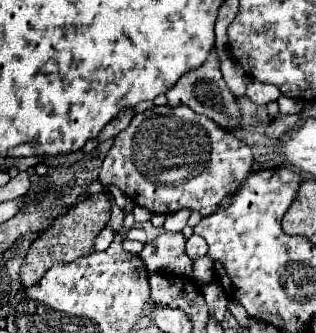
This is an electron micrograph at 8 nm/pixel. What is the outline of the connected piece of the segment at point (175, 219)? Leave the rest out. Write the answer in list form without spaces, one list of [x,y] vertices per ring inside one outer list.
[[[182,209],[174,214],[169,214],[166,217],[164,228],[171,232],[181,232],[187,225],[187,221],[191,214],[191,210]]]

